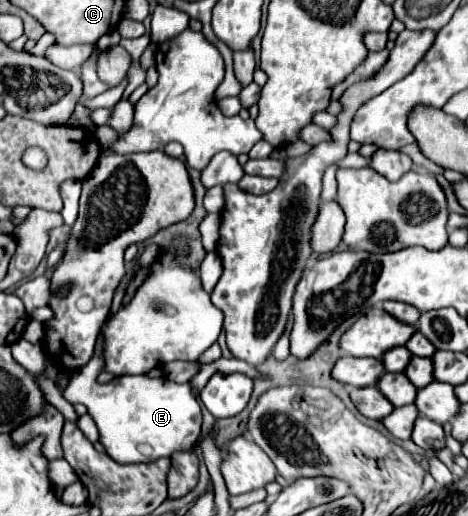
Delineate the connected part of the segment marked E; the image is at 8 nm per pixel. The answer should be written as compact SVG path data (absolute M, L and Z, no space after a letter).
M97 355L79 371L73 373L71 383L65 387L63 397L69 403L83 403L89 415L95 419L101 435L101 443L107 449L107 455L119 463L149 463L159 457L171 457L173 451L195 447L201 435L201 405L191 393L189 383L179 385L171 379L149 379L147 375L123 375L115 377L111 383L97 383Z

